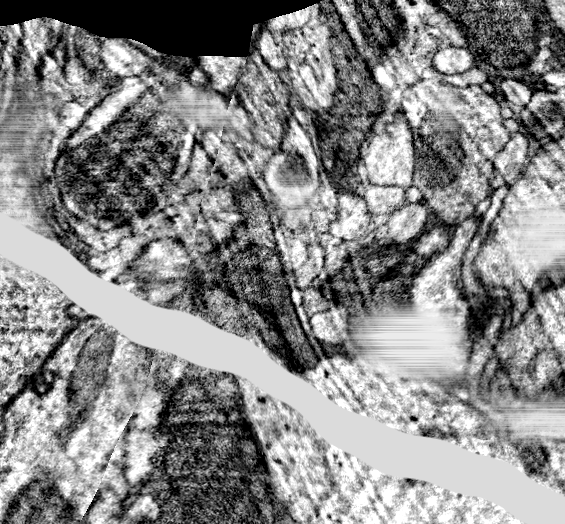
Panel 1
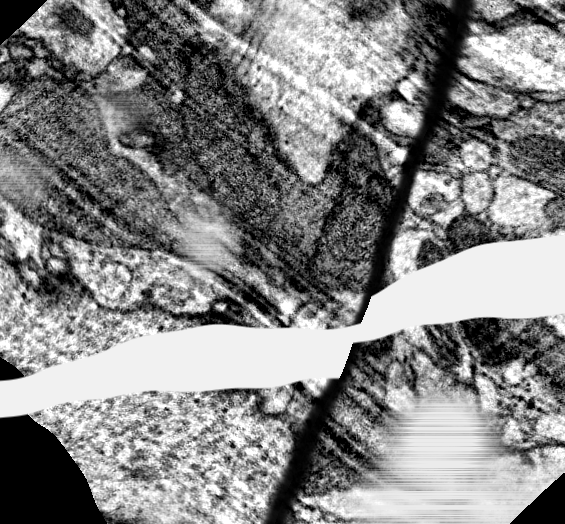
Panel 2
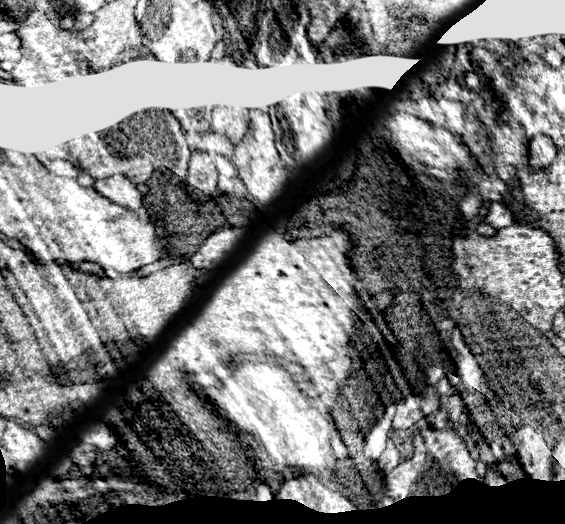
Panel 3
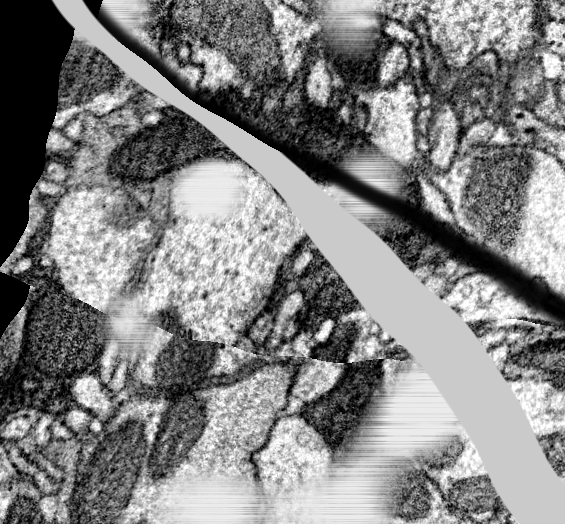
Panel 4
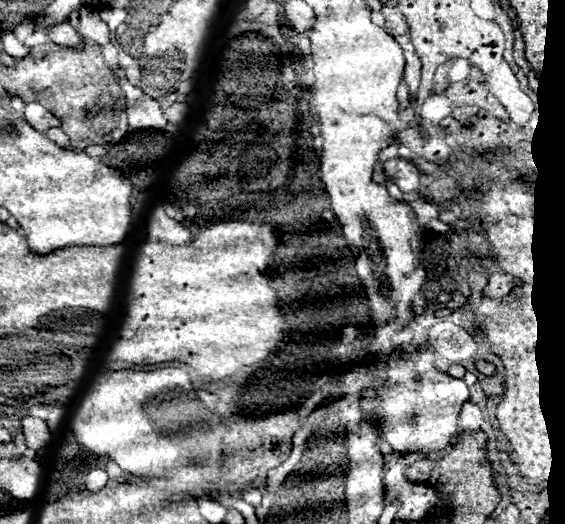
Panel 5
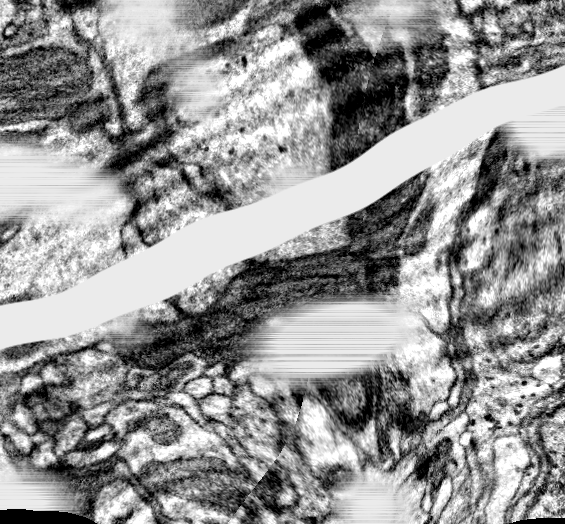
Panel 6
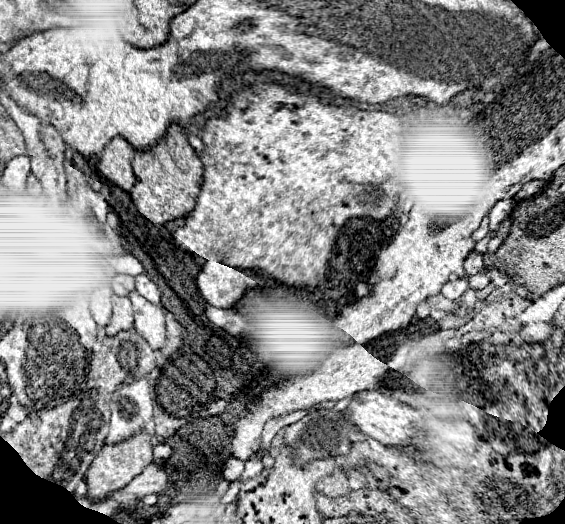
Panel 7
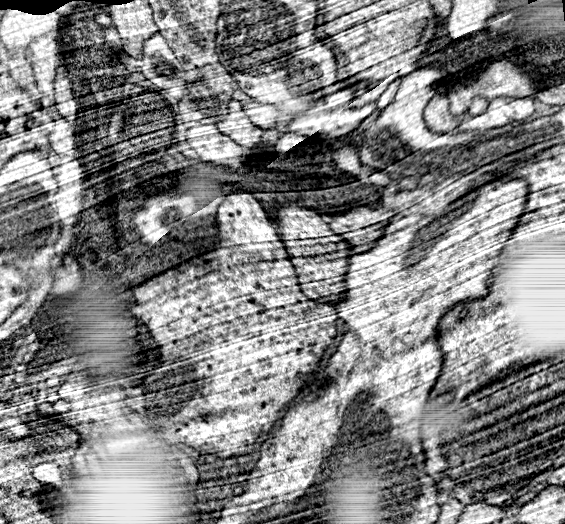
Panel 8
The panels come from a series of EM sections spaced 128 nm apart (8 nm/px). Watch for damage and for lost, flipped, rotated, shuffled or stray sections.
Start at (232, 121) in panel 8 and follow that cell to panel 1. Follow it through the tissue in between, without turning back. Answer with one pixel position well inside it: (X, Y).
(382, 201)

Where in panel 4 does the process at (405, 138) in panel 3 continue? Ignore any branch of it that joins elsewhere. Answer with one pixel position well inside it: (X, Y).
(444, 133)

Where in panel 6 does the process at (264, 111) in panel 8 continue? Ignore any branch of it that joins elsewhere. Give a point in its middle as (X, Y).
(181, 398)

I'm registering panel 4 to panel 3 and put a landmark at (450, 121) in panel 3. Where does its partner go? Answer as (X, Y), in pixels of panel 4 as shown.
(463, 149)

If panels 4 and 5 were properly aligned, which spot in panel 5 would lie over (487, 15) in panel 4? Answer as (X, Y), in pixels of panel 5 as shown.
(495, 182)

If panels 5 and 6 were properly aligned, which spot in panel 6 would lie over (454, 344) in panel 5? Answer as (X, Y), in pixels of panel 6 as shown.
(518, 62)

